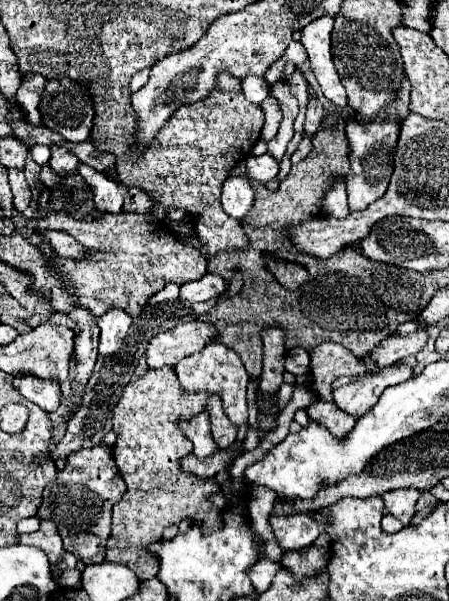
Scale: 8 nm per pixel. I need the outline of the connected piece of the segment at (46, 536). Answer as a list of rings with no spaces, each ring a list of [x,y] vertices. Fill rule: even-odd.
[[[40,520],[40,528],[36,532],[26,534],[26,536],[20,536],[20,544],[42,548],[48,554],[48,560],[52,564],[52,570],[54,570],[58,558],[64,552],[62,538],[58,534],[58,526],[54,526],[54,522],[46,522],[46,520]]]

